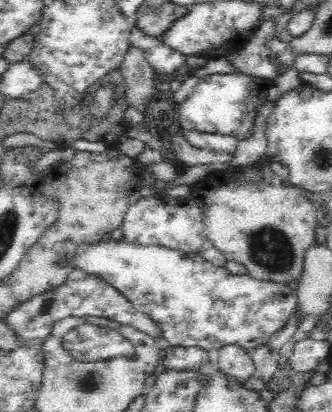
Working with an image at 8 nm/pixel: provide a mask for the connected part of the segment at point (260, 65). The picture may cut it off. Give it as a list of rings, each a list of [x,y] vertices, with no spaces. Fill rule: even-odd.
[[[272,19],[262,22],[249,37],[242,50],[227,56],[228,61],[236,67],[238,72],[252,75],[254,78],[262,77],[273,80],[292,68],[292,66],[285,66],[269,59],[269,52],[264,46],[264,41],[274,37],[272,23],[274,23]]]

